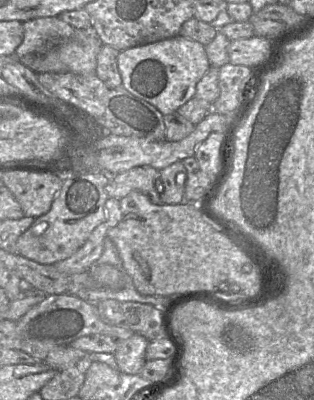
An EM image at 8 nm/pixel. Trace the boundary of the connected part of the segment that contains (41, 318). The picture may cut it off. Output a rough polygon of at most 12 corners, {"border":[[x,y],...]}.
{"border":[[44,298],[16,321],[19,350],[42,362],[88,335],[125,340],[95,303]]}

